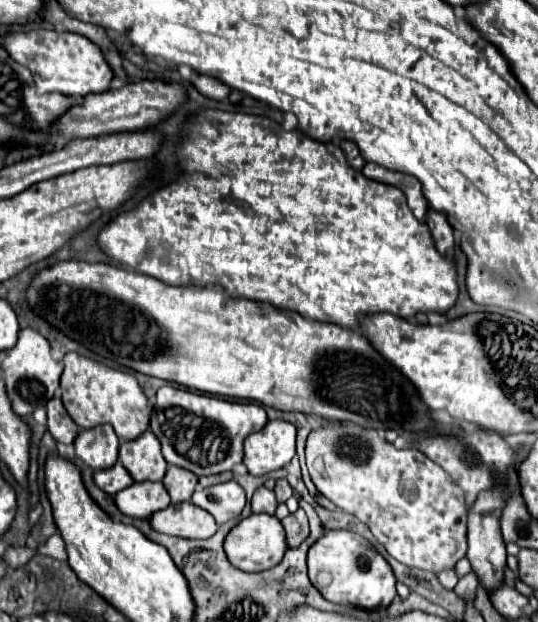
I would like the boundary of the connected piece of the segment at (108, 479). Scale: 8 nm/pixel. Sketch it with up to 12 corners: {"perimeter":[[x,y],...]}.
{"perimeter":[[117,461],[95,471],[95,483],[109,495],[133,483],[133,477]]}

